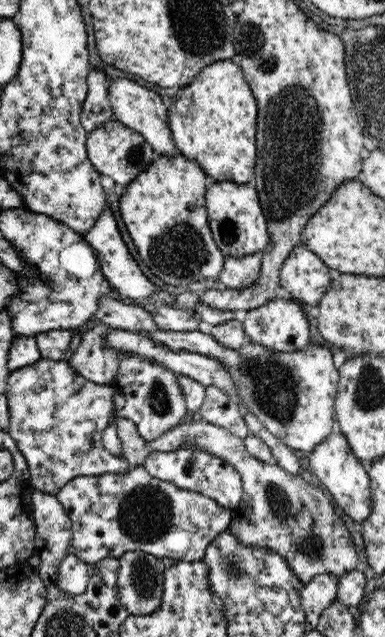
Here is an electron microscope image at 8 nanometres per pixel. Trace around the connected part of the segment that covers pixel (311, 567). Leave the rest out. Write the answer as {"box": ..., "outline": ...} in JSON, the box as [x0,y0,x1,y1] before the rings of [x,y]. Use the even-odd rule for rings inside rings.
{"box":[114,419,359,585],"outline":[[[117,419],[114,423],[130,466],[143,465],[153,451],[171,452],[187,440],[213,456],[228,460],[237,469],[243,485],[241,503],[232,511],[233,535],[245,545],[266,547],[279,553],[303,584],[307,585],[315,576],[323,574],[335,575],[339,580],[347,572],[355,572],[359,557],[351,534],[345,522],[340,522],[337,508],[333,508],[308,477],[291,474],[277,462],[269,464],[259,460],[246,449],[244,439],[204,421],[173,427],[151,442],[141,439],[130,420]]]}

